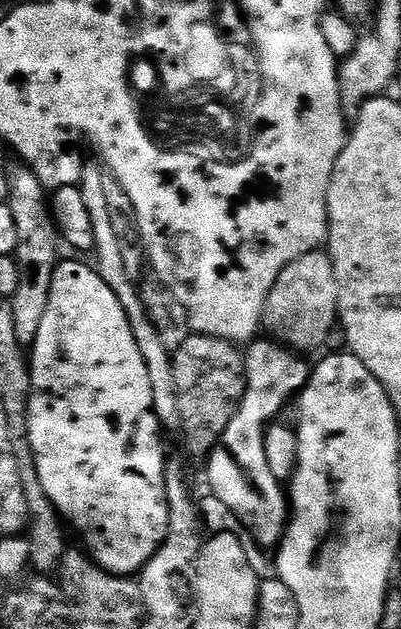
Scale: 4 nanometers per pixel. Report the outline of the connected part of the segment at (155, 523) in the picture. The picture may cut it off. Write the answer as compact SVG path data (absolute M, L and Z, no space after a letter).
M60 261L55 267L49 304L45 307L45 316L41 320L41 328L37 328L37 340L30 347L31 364L31 399L29 400L29 440L37 460L37 476L41 476L41 484L45 492L49 492L49 500L58 508L60 514L72 527L79 529L81 537L87 541L86 549L92 558L103 569L111 574L135 576L157 552L157 548L165 540L169 528L169 504L167 503L167 472L169 463L163 455L164 431L160 427L157 412L154 410L153 385L149 384L149 368L145 364L145 356L141 356L141 348L137 348L137 340L133 340L133 328L129 328L129 320L125 316L125 308L121 308L121 300L113 296L113 288L101 280L98 269L94 265L86 266L83 262Z

